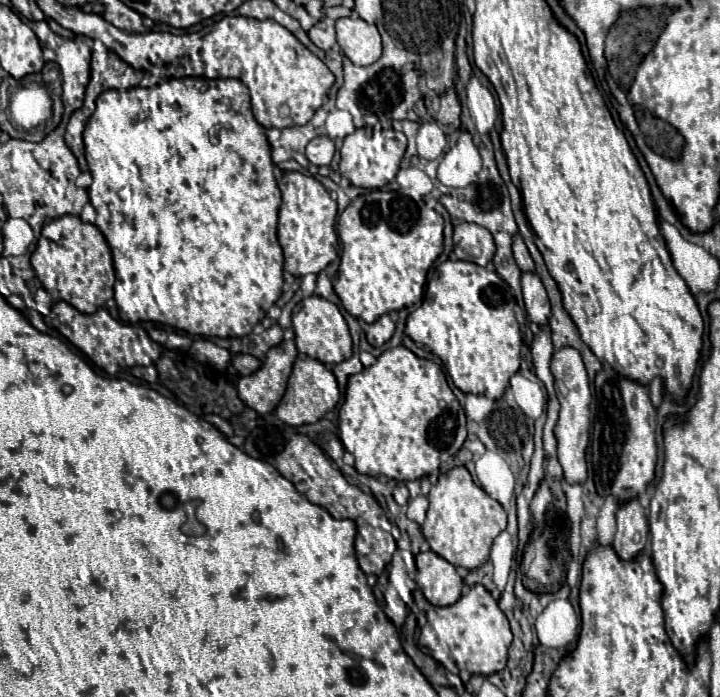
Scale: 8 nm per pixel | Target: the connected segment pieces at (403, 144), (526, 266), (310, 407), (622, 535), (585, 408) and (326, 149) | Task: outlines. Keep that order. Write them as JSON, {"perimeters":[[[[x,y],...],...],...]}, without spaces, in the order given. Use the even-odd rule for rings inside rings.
{"perimeters":[[[[381,126],[359,128],[351,136],[347,136],[341,146],[340,174],[343,178],[347,178],[353,186],[385,188],[397,176],[405,148],[407,148],[407,138],[403,132],[397,132],[393,128],[383,130]]],[[[521,234],[513,236],[513,254],[515,254],[515,260],[517,260],[517,264],[519,264],[521,270],[533,270],[535,268],[533,258],[531,258],[531,254],[529,254],[529,250],[527,250]]],[[[299,354],[293,364],[293,372],[289,376],[287,392],[279,402],[275,414],[289,426],[301,426],[301,424],[311,424],[321,420],[329,410],[337,406],[337,402],[339,402],[339,386],[335,374],[323,362],[307,354]]],[[[631,500],[617,510],[617,534],[613,550],[621,560],[635,560],[647,546],[649,524],[639,500]]],[[[559,348],[551,356],[551,374],[555,378],[555,394],[559,398],[561,410],[559,410],[559,422],[555,426],[557,436],[557,458],[563,466],[565,480],[567,482],[583,482],[587,478],[587,462],[585,462],[585,448],[589,444],[589,404],[591,404],[591,390],[589,390],[589,378],[585,364],[581,360],[581,354],[571,348]]],[[[327,136],[313,138],[313,140],[309,142],[307,152],[305,152],[305,156],[309,158],[309,162],[315,164],[315,166],[329,166],[333,154],[335,154],[335,144],[333,144],[331,138],[327,138]]]]}

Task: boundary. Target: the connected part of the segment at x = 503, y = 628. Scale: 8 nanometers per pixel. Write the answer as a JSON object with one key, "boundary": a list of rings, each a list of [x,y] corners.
{"boundary":[[[473,586],[455,604],[445,607],[425,606],[428,625],[418,639],[419,648],[431,655],[445,670],[457,674],[457,670],[467,670],[469,674],[495,674],[507,664],[507,648],[513,640],[509,622],[499,610],[493,596],[483,586]]]}

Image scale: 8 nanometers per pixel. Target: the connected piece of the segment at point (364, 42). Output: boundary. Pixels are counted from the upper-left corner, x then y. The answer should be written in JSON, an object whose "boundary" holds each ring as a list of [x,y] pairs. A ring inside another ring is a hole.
{"boundary":[[[339,18],[335,24],[337,30],[337,44],[341,46],[343,54],[355,64],[355,66],[369,66],[381,56],[381,34],[375,24],[367,24],[361,18]]]}

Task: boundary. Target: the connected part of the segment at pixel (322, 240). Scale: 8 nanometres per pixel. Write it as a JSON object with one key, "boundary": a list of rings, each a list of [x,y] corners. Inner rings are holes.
{"boundary":[[[285,172],[279,180],[283,204],[279,210],[279,244],[285,256],[285,270],[293,276],[319,274],[327,264],[337,258],[339,240],[335,232],[337,202],[331,200],[329,192],[311,176],[299,172]]]}

